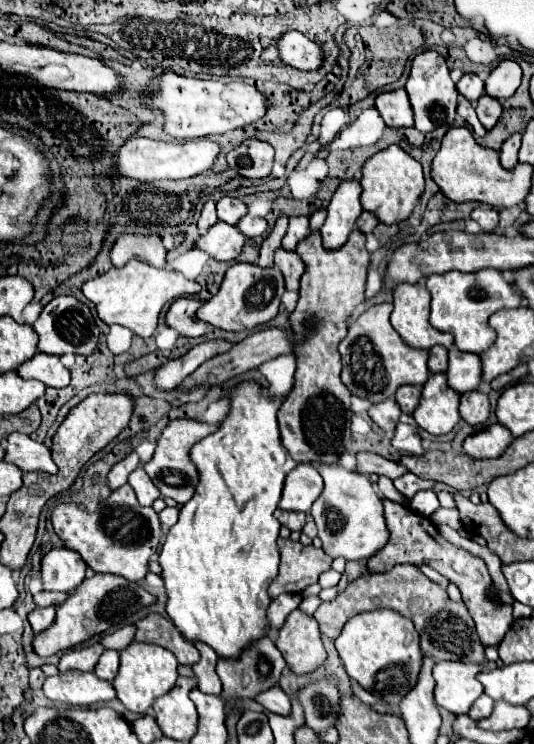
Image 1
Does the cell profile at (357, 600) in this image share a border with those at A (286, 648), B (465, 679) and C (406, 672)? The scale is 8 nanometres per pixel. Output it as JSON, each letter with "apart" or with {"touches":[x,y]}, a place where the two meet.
{"A":{"touches":[317,624]},"B":{"touches":[461,661]},"C":{"touches":[393,611]}}

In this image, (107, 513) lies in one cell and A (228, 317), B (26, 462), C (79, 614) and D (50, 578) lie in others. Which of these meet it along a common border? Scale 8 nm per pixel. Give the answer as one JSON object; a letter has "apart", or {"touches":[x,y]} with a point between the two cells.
{"A":"apart","B":"apart","C":{"touches":[119,575]},"D":{"touches":[77,553]}}

